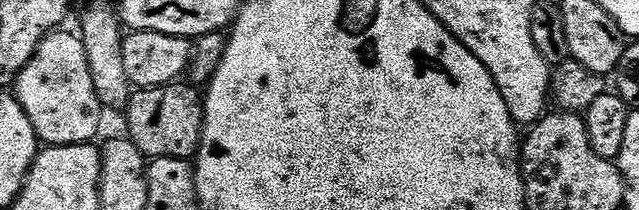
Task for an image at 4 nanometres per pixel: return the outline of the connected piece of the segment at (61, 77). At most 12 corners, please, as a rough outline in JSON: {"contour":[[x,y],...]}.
{"contour":[[55,30],[16,84],[43,145],[102,124],[81,35]]}

